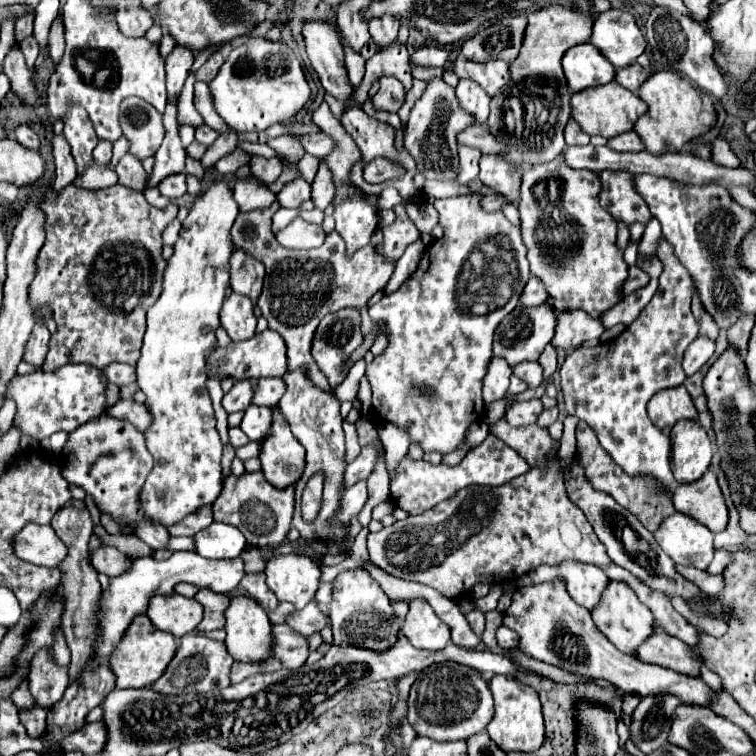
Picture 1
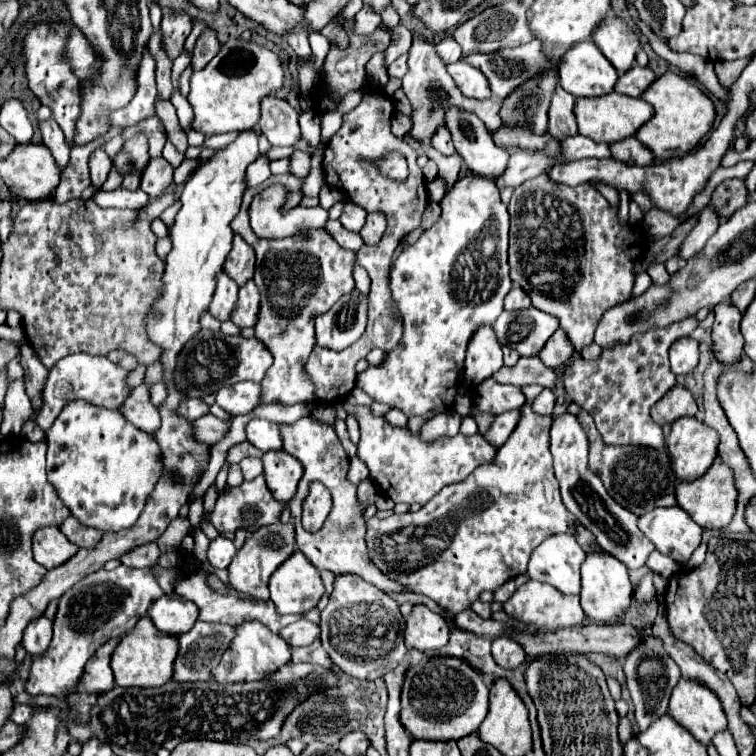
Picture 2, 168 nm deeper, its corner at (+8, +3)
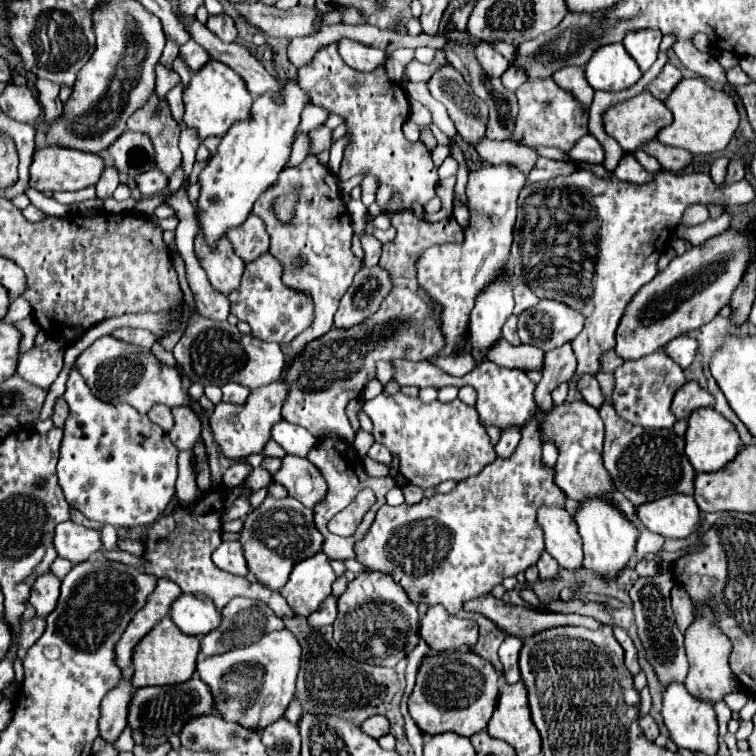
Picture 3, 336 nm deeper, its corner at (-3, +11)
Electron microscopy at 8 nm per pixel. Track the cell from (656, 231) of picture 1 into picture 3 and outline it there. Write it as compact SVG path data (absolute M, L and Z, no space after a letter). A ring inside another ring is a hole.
M623 154L623 158L619 160L615 172L613 172L619 180L627 180L627 182L635 182L635 184L645 184L647 180L651 180L653 172L647 172L633 154Z

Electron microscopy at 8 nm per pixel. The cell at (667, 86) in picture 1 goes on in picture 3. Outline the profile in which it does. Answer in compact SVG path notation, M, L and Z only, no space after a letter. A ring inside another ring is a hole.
M683 78L683 84L679 84L675 92L671 92L665 104L673 112L675 120L671 126L659 132L657 140L667 146L685 148L693 154L713 154L725 150L733 132L739 126L739 114L733 98L727 96L723 90L707 86L701 78Z

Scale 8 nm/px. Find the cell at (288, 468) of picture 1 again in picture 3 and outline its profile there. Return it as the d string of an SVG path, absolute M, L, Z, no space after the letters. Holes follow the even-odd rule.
M285 456L281 470L273 474L273 480L281 482L287 492L307 508L323 502L327 494L327 484L321 472L307 458Z

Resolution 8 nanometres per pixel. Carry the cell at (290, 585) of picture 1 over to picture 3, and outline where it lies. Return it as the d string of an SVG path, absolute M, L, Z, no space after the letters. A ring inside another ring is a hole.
M317 552L311 560L303 560L303 564L295 566L291 580L287 580L279 592L297 616L309 616L331 594L335 578L329 558L323 552Z

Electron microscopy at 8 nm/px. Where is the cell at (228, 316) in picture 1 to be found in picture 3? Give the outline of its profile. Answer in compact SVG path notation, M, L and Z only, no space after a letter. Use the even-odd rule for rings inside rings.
M199 230L195 236L195 256L205 268L215 290L229 294L231 290L235 290L235 286L239 286L245 262L235 254L227 236L221 236L217 240L217 246L211 248L207 246L203 232Z

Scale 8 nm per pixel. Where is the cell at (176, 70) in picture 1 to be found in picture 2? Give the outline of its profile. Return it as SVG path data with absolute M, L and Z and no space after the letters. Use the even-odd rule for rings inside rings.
M176 12L172 18L168 16L162 18L162 30L160 30L164 36L162 50L168 54L170 60L180 56L190 30L192 30L192 20L186 14Z

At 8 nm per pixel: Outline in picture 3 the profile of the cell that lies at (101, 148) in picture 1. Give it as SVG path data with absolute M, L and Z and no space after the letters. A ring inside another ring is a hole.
M107 162L107 168L105 168L105 172L103 172L99 184L95 186L95 190L97 190L97 198L99 198L99 200L107 200L107 198L111 198L117 186L119 186L117 168L115 168L111 162Z

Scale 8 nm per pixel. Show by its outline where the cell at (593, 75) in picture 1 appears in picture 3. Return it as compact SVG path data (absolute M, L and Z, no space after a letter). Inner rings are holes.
M609 44L607 48L599 48L599 52L595 52L585 66L585 76L595 90L619 92L637 84L643 72L627 54L623 44Z

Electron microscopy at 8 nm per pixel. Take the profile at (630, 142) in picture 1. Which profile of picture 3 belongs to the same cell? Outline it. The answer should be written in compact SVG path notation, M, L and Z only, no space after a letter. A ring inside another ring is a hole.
M653 140L651 144L647 144L647 148L643 148L647 154L655 156L661 164L663 170L669 172L681 172L685 170L691 162L693 162L693 154L685 152L683 148L673 148L673 146L665 146L659 140Z

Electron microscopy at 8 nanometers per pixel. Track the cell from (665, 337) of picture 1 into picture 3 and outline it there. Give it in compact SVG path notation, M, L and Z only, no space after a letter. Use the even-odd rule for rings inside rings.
M663 350L653 352L639 362L625 362L621 368L615 370L615 380L617 384L611 394L611 402L619 416L623 416L623 420L645 428L673 428L677 418L669 410L669 406L677 388L683 386L687 380L683 370L673 360L667 360Z

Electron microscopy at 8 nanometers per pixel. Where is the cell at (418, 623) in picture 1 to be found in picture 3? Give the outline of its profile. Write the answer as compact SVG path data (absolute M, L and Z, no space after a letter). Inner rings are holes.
M435 606L423 616L419 634L429 648L445 652L461 646L473 648L479 638L479 626L473 620L451 616L445 612L445 608Z

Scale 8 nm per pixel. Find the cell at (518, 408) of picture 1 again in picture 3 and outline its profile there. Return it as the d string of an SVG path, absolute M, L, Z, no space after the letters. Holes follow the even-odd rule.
M511 428L511 430L507 430L507 432L501 432L501 440L499 440L499 444L495 446L497 456L499 456L499 458L509 458L509 456L515 452L515 448L517 448L519 438L521 438L521 434L519 434L517 428Z

